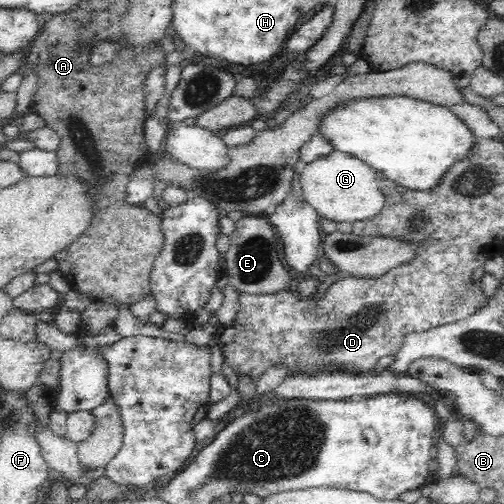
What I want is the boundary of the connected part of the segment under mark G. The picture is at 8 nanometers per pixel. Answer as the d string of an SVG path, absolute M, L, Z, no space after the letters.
M335 151L307 163L302 170L300 185L307 205L336 223L364 221L380 214L385 206L383 193L379 190L380 174L354 156Z

